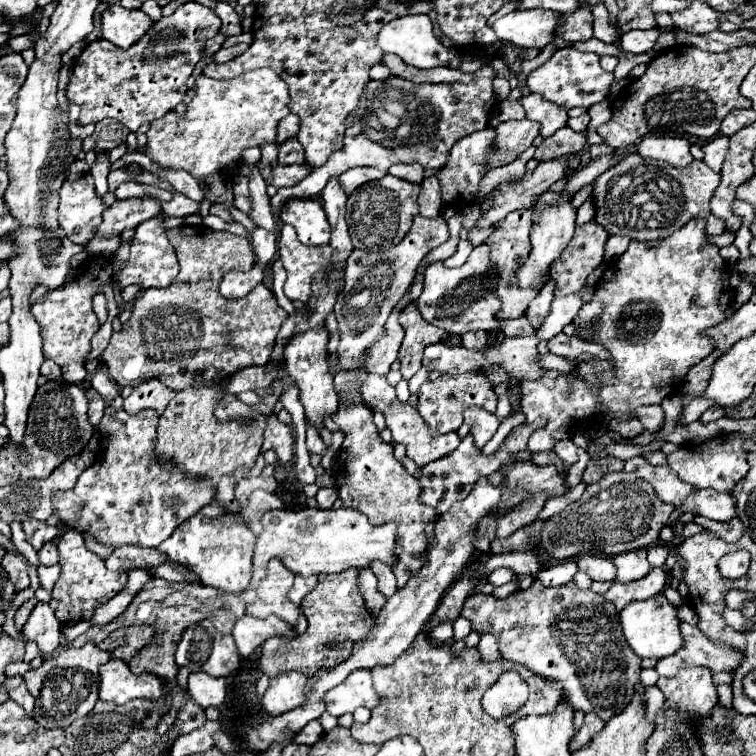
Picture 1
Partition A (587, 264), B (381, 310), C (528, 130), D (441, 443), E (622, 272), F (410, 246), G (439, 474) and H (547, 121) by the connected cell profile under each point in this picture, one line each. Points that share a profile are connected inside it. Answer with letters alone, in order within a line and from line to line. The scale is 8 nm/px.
A
B F
C
D
E
G
H

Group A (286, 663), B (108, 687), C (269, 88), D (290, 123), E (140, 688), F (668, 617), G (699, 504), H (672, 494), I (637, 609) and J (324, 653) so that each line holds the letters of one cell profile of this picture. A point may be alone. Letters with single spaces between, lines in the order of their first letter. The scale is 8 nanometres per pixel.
A J
B E
C
D
F I
G
H

